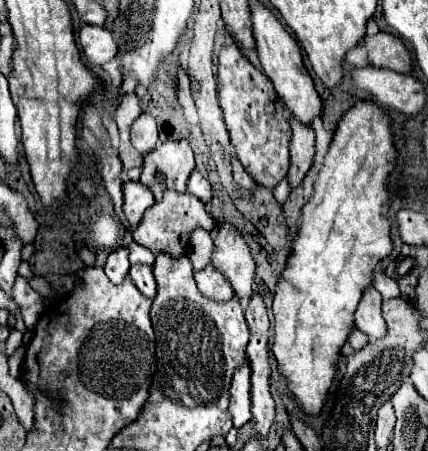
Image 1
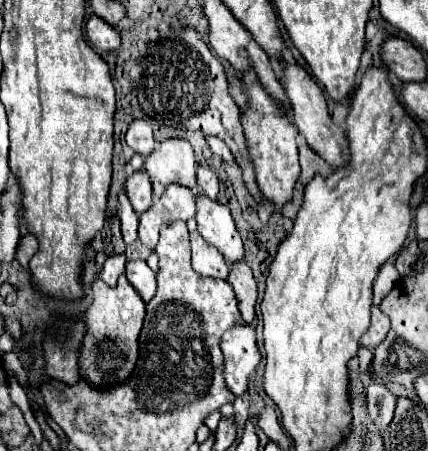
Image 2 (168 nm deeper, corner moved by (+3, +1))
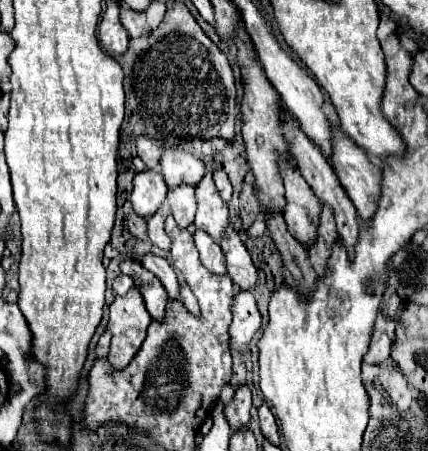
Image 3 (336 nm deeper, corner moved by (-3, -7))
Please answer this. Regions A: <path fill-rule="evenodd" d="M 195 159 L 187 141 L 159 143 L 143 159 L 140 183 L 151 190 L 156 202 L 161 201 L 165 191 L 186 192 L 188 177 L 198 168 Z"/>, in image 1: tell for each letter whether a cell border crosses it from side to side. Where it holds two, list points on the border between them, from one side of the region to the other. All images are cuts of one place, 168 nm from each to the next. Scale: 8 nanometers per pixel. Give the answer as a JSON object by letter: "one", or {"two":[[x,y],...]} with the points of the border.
{"A":"one"}

